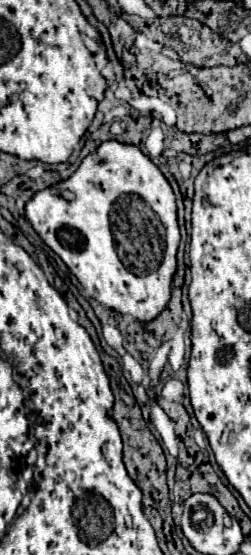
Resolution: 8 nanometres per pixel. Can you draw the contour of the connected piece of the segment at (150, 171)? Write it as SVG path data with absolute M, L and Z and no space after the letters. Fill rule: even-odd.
M118 140L102 142L96 152L82 160L80 168L68 180L36 192L36 196L26 204L26 216L38 236L78 278L86 294L102 306L120 314L130 314L138 322L152 322L170 302L172 278L176 274L176 250L180 242L176 196L160 168L138 146L122 144ZM108 242L112 242L118 260L112 256L108 260Z

